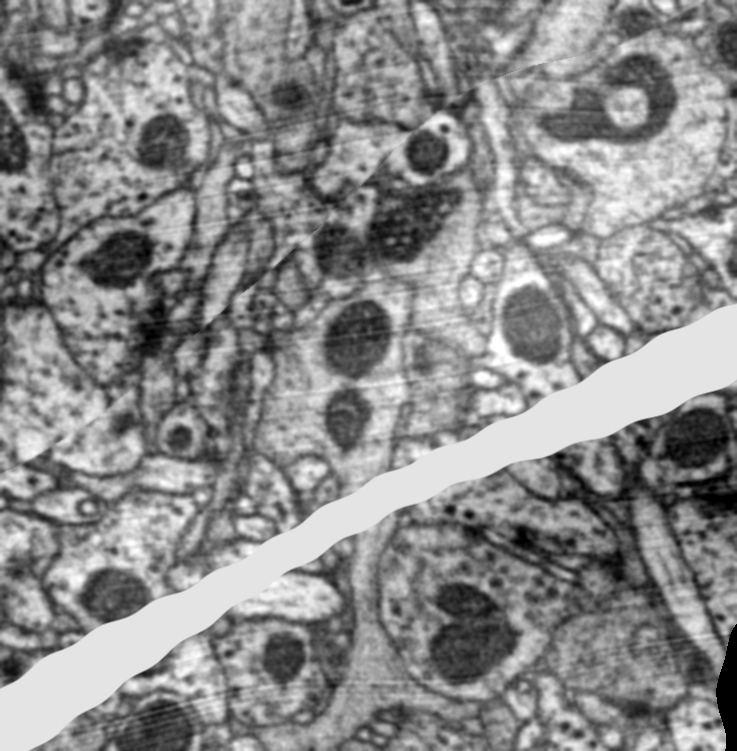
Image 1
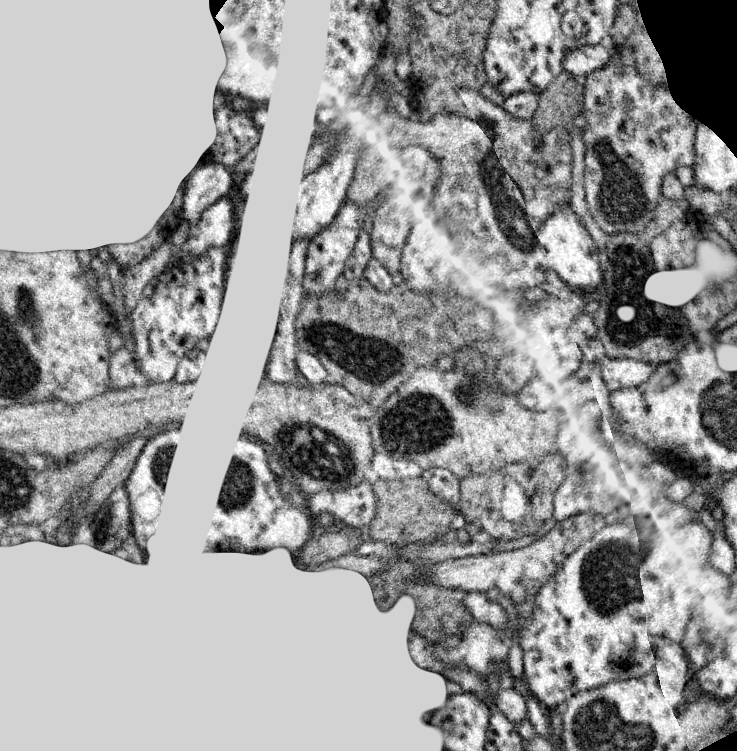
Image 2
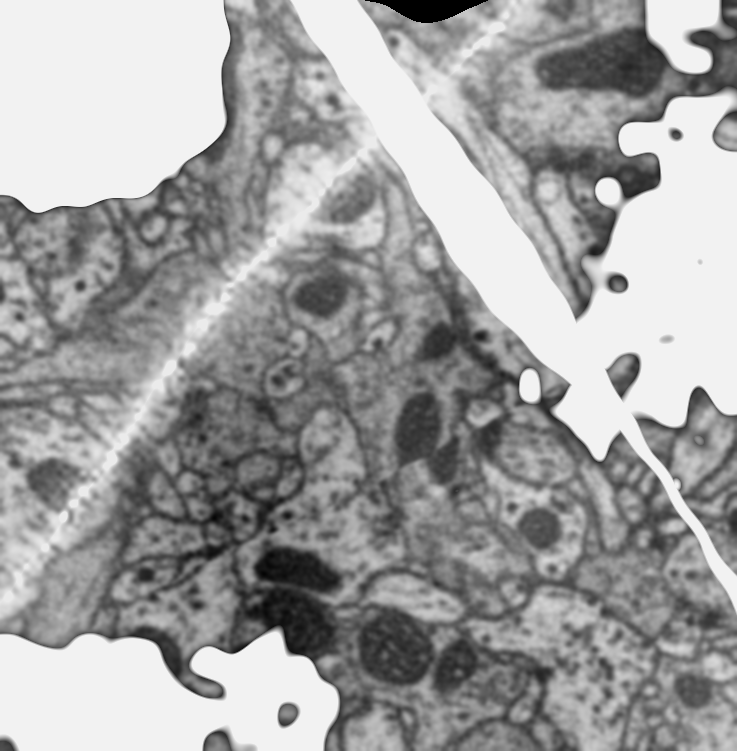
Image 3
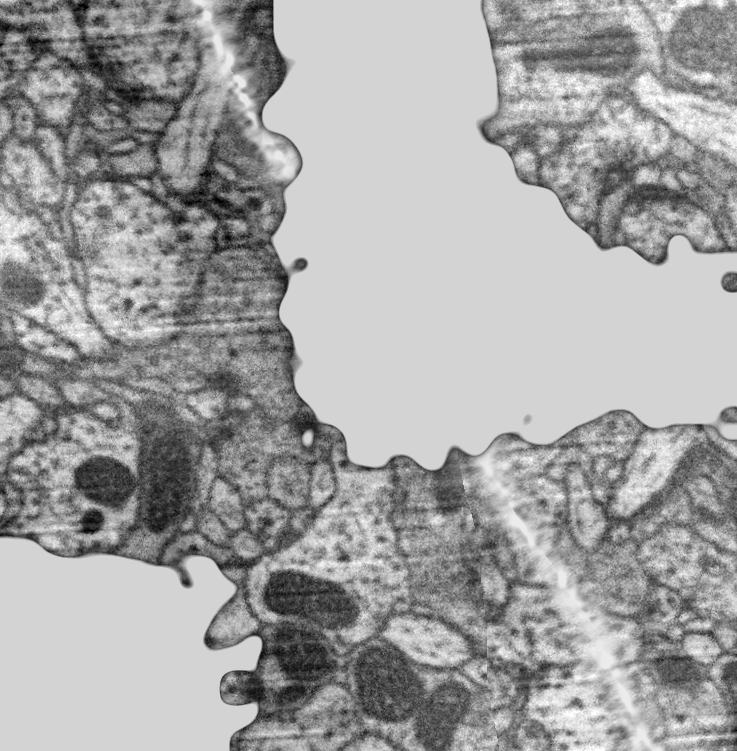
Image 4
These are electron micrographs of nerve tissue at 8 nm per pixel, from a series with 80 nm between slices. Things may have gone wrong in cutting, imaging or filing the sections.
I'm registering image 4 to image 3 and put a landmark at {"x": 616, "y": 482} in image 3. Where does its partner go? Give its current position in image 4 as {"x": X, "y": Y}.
{"x": 592, "y": 467}

